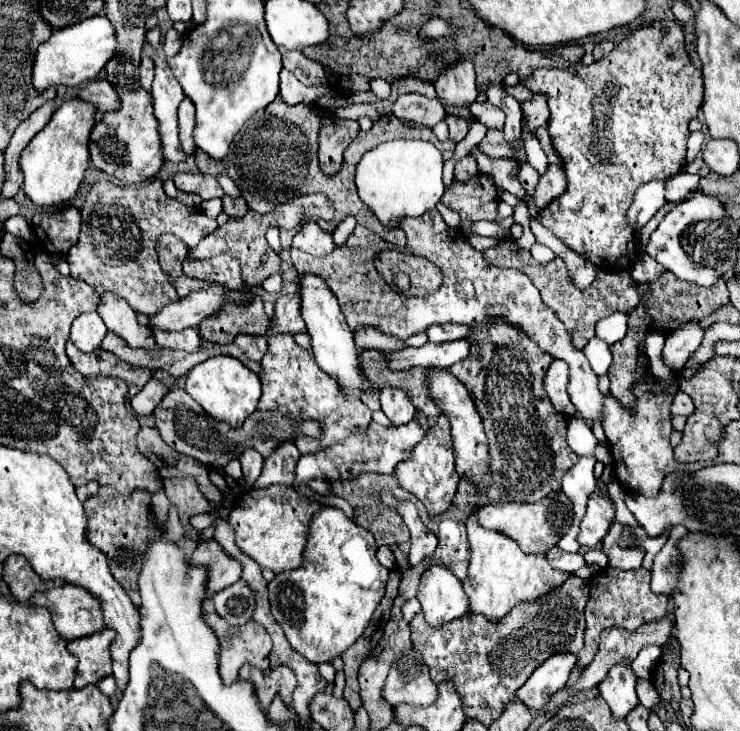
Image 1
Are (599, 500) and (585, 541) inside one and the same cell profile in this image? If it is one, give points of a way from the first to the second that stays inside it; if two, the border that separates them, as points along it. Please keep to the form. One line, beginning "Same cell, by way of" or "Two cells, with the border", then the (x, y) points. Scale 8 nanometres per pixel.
Same cell, by way of (591, 537)

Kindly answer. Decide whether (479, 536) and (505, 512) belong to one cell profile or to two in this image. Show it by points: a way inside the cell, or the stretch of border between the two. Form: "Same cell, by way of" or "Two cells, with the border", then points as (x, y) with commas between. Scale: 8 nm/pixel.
Two cells, with the border (479, 508), (477, 516), (482, 527), (501, 531), (504, 535), (510, 536), (514, 541), (518, 542), (522, 551), (525, 551), (527, 554), (546, 554)

